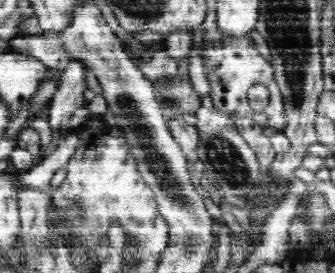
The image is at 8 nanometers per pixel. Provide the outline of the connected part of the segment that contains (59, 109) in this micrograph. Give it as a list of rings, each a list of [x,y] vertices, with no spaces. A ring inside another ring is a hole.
[[[70,61],[62,67],[65,72],[60,76],[58,90],[53,94],[49,102],[48,121],[53,131],[65,130],[65,133],[59,139],[62,142],[71,132],[68,128],[68,122],[72,120],[74,110],[87,106],[88,101],[84,98],[84,90],[89,87],[86,75],[90,71],[84,65]]]

